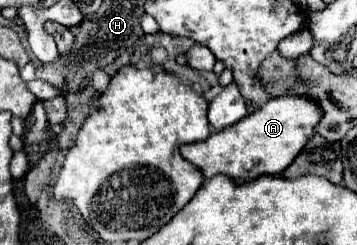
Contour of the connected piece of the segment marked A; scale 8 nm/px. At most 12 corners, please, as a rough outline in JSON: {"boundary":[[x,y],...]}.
{"boundary":[[271,98],[179,152],[205,178],[277,176],[323,116]]}

